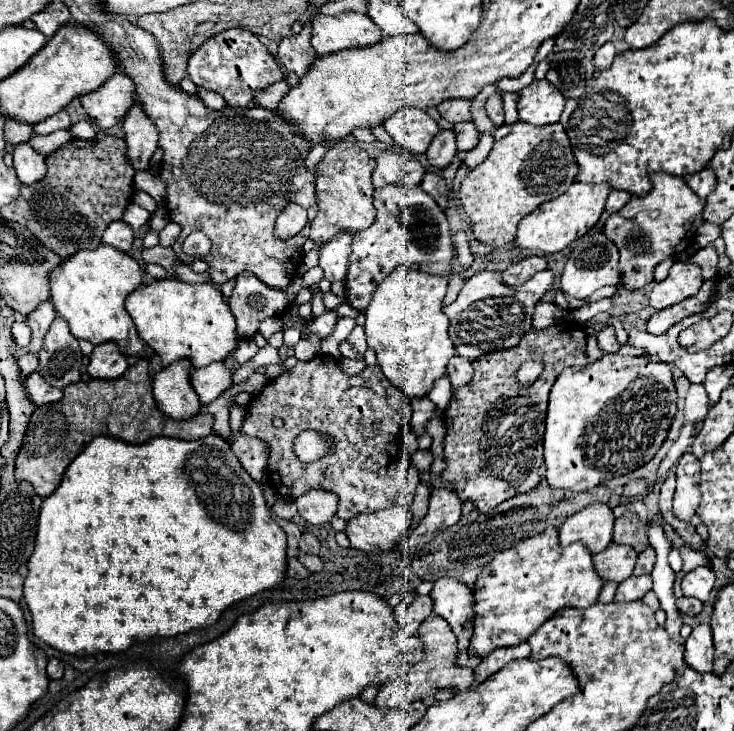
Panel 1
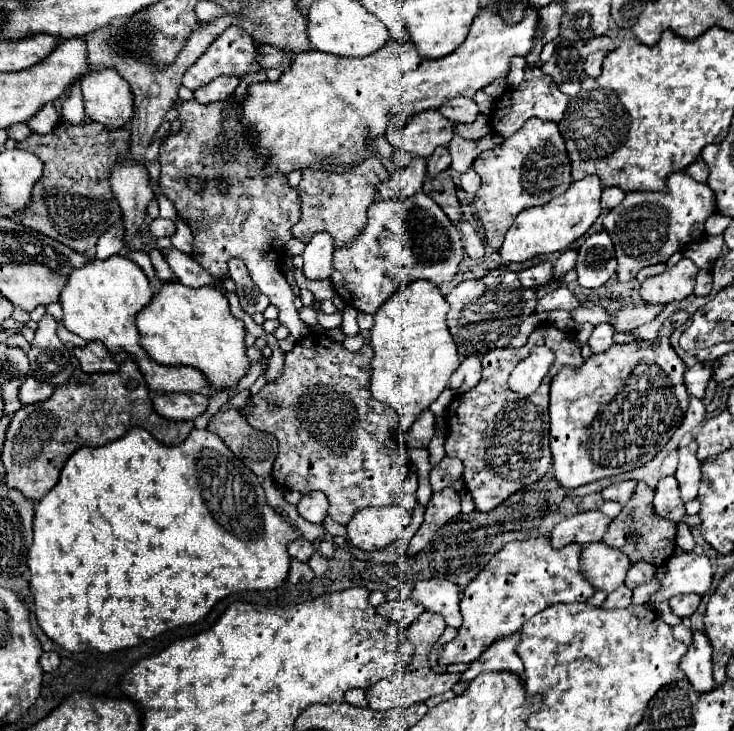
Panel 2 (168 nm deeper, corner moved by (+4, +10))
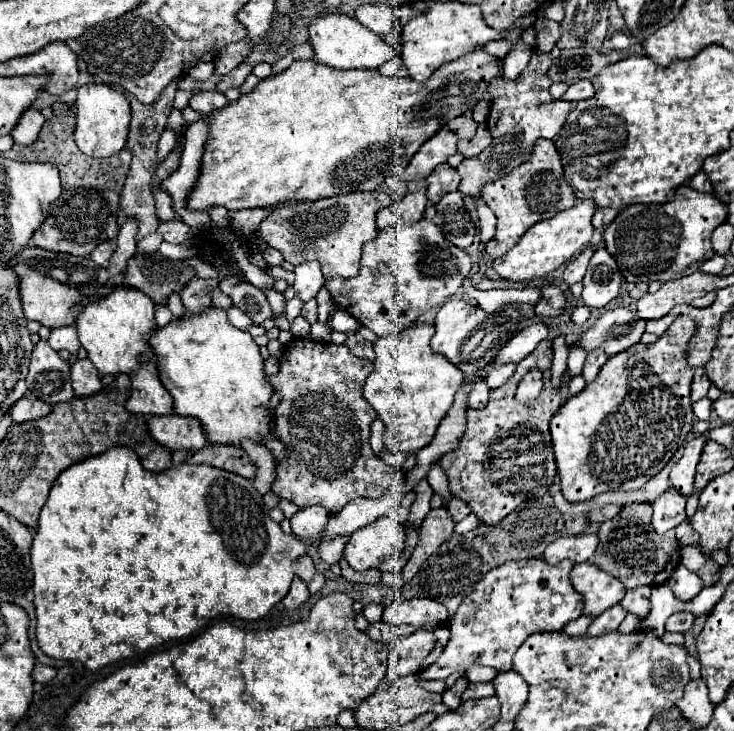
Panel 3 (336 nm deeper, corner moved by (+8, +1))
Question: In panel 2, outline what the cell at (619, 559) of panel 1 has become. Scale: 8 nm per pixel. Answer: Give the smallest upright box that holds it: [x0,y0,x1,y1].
[580,542,630,592]

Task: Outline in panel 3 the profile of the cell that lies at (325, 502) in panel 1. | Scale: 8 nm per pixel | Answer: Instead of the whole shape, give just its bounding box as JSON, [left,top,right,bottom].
[292,507,328,545]

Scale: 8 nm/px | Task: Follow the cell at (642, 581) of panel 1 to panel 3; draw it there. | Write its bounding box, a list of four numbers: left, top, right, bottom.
[588,605,626,635]

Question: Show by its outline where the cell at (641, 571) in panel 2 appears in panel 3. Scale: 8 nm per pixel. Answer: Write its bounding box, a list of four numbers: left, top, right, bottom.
[622,587,650,619]

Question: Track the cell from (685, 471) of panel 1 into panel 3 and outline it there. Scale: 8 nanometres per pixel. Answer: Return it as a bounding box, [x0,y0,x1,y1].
[670,435,708,497]

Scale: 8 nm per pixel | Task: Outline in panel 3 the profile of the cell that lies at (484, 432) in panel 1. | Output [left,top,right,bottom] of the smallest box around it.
[440,341,568,525]

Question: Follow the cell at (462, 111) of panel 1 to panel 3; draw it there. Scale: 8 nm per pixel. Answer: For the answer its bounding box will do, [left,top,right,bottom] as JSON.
[446,117,478,139]

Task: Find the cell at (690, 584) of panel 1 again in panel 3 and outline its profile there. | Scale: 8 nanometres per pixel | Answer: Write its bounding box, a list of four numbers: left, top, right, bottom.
[668,565,702,601]

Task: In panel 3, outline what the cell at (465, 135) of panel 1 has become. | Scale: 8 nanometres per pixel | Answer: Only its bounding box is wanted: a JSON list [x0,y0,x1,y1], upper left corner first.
[458,125,492,159]

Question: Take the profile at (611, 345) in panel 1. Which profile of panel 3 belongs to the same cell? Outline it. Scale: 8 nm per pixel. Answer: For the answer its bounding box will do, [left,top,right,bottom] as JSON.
[582,351,606,383]

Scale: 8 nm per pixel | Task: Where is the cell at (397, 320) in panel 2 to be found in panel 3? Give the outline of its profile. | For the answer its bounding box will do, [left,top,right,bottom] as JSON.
[364,323,464,455]

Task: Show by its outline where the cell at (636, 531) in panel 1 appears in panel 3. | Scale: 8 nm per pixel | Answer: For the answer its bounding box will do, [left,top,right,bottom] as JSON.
[594,503,680,589]

